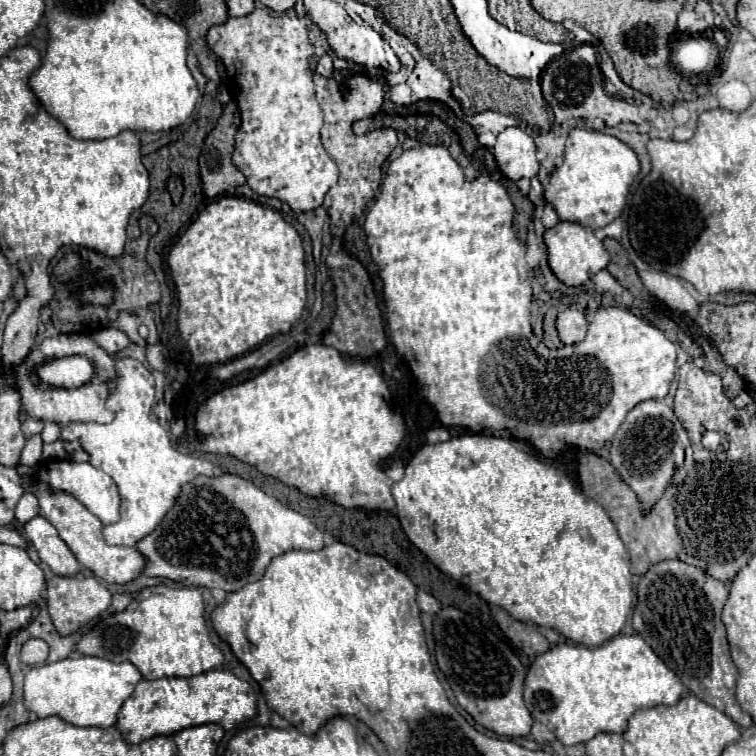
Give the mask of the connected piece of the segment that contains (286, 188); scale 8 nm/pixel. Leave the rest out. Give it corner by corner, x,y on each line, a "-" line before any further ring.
256,8
248,16
228,18
224,24
212,26
206,32
206,44
224,62
230,78
232,96
236,98
242,124
236,130
236,142
232,152
234,166
246,176
246,184
262,196
280,198
294,212
316,210
326,192
338,182
338,168
326,154
320,142
322,110
314,96
312,82
312,44
308,42
307,26
298,18
294,9
272,12
268,8

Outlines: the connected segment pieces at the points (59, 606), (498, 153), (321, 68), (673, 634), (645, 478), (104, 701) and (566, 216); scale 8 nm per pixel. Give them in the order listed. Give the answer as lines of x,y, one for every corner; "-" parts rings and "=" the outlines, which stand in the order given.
52,576
46,582
46,600
48,600
48,612
52,616
52,622
56,624
58,632
76,632
82,624
96,618
100,612
104,612
110,606
112,594
108,588
94,576
=
506,128
498,134
494,158
500,170
514,182
520,178
534,178
538,174
536,144
520,128
=
328,54
320,56
320,58
318,58
318,62
316,62
316,72
318,72
318,74
322,74
322,76
332,78
332,70
334,70
334,66
332,66
332,58
330,58
=
680,560
652,564
640,578
638,604
634,610
634,630
650,644
662,662
682,680
686,690
706,704
722,710
738,726
752,726
752,718
742,712
736,700
736,666
730,658
726,630
720,620
728,600
724,582
708,576
704,570
=
658,400
640,402
618,428
610,446
610,462
622,480
636,492
644,514
648,514
652,506
662,498
664,490
672,482
676,468
680,466
678,456
684,460
684,448
688,444
688,434
676,418
674,410
=
80,656
64,658
54,664
32,668
24,680
24,706
38,718
58,716
74,726
108,728
116,724
116,716
126,698
142,680
134,664
110,662
104,658
=
574,128
566,140
564,162
552,172
544,188
544,200
554,206
564,222
578,222
592,230
604,228
624,210
628,188
638,172
640,164
630,146
604,132

